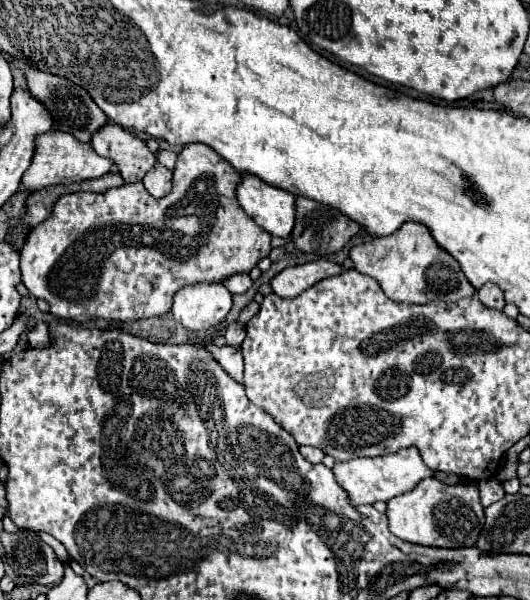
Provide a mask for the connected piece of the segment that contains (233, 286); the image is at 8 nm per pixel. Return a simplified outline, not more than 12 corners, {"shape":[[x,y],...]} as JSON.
{"shape":[[233,274],[223,284],[231,294],[251,288],[249,274]]}

